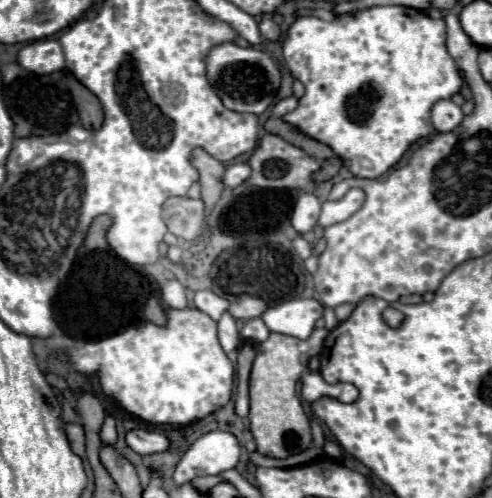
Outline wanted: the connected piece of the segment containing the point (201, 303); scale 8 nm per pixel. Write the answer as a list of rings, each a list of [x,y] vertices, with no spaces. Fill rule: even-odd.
[[[198,290],[194,294],[194,306],[206,314],[210,314],[210,318],[218,320],[222,316],[224,310],[230,308],[230,302],[218,294],[214,294],[212,290]]]

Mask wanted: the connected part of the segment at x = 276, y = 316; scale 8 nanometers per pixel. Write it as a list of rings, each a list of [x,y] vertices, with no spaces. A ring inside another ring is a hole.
[[[298,298],[266,310],[266,314],[262,314],[262,320],[270,328],[270,332],[280,332],[306,340],[312,334],[316,320],[322,316],[324,306],[318,300]]]

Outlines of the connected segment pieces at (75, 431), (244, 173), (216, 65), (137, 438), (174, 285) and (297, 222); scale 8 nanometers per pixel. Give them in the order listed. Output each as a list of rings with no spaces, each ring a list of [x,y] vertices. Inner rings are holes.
[[[72,422],[72,424],[64,424],[64,434],[70,442],[70,448],[74,454],[78,454],[80,458],[86,458],[86,452],[84,452],[84,430],[80,424]]]
[[[228,164],[226,172],[222,176],[222,184],[224,184],[224,188],[232,190],[232,188],[240,186],[248,176],[250,176],[250,168],[246,164]]]
[[[222,42],[214,46],[206,56],[206,76],[212,84],[214,92],[220,96],[222,104],[234,112],[250,112],[262,114],[270,104],[274,104],[278,86],[280,86],[280,70],[274,60],[256,48],[242,48],[234,42]]]
[[[130,430],[126,434],[128,446],[138,454],[154,454],[164,452],[170,446],[170,440],[160,432],[148,432],[148,430]]]
[[[168,280],[164,284],[164,288],[162,288],[162,300],[168,306],[174,306],[174,308],[188,306],[188,302],[186,302],[186,290],[184,290],[184,286],[178,280]]]
[[[302,192],[298,196],[294,214],[292,214],[292,226],[298,234],[310,232],[320,216],[320,200],[312,192]]]

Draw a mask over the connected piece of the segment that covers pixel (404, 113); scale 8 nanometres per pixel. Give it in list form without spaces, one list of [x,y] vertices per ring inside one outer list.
[[[376,6],[370,8],[366,12],[358,12],[358,14],[346,14],[346,16],[336,16],[336,20],[332,22],[324,22],[316,16],[308,16],[308,18],[298,18],[290,30],[288,36],[284,40],[284,58],[286,58],[286,66],[290,68],[292,76],[296,80],[300,80],[306,88],[306,94],[300,98],[298,108],[294,112],[288,112],[286,116],[282,116],[284,122],[296,126],[300,132],[304,132],[306,136],[330,146],[348,166],[348,170],[352,172],[352,176],[356,178],[378,178],[384,172],[388,172],[400,158],[402,154],[418,140],[424,136],[430,136],[434,132],[432,128],[432,120],[430,120],[430,110],[438,100],[448,100],[452,98],[460,86],[462,86],[462,76],[456,68],[456,62],[448,56],[446,52],[446,26],[442,18],[430,18],[420,10],[412,10],[406,6]]]

